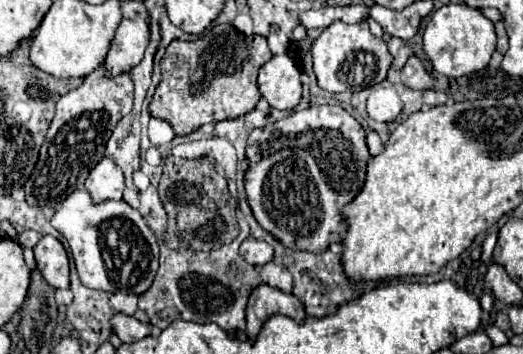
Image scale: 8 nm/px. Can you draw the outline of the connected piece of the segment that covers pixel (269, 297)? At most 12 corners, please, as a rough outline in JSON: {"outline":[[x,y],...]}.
{"outline":[[269,284],[253,288],[245,318],[253,338],[271,314],[305,320],[301,300]]}

